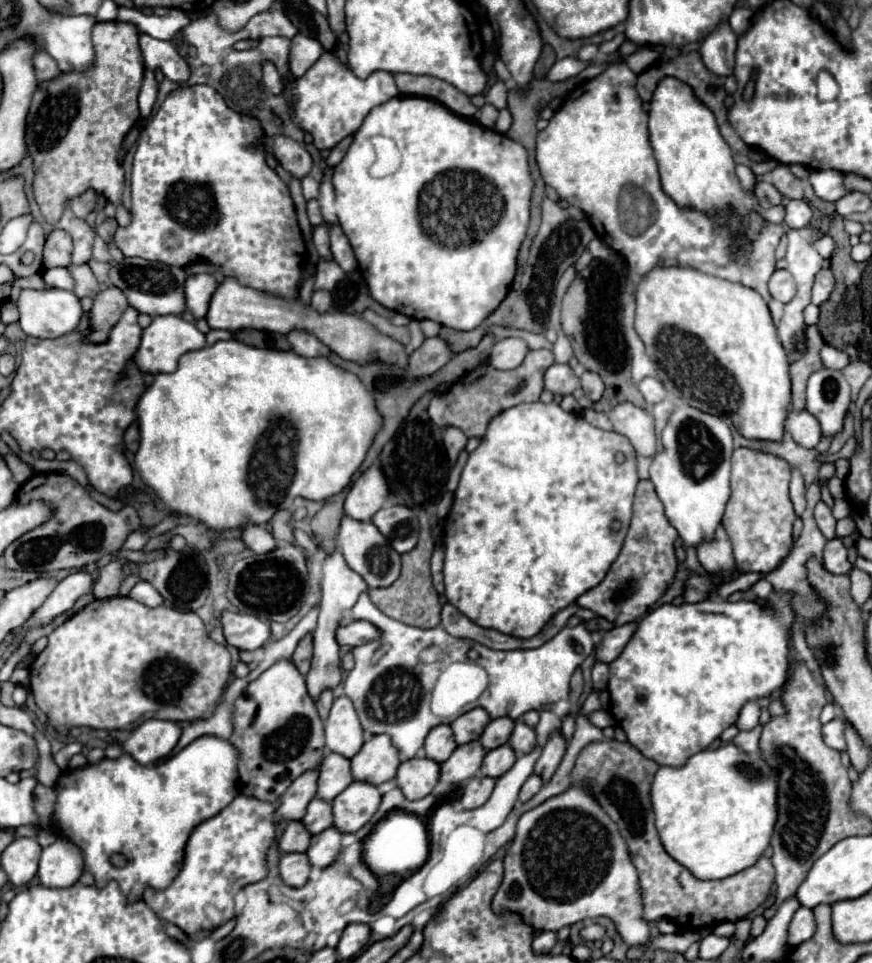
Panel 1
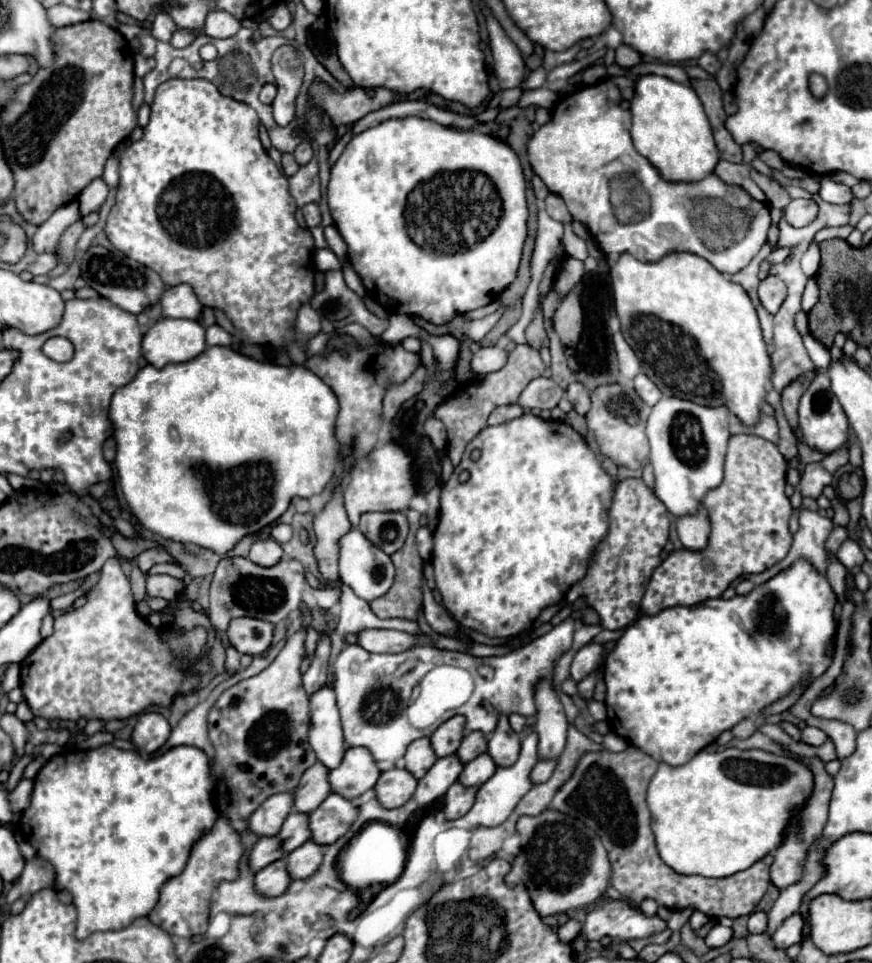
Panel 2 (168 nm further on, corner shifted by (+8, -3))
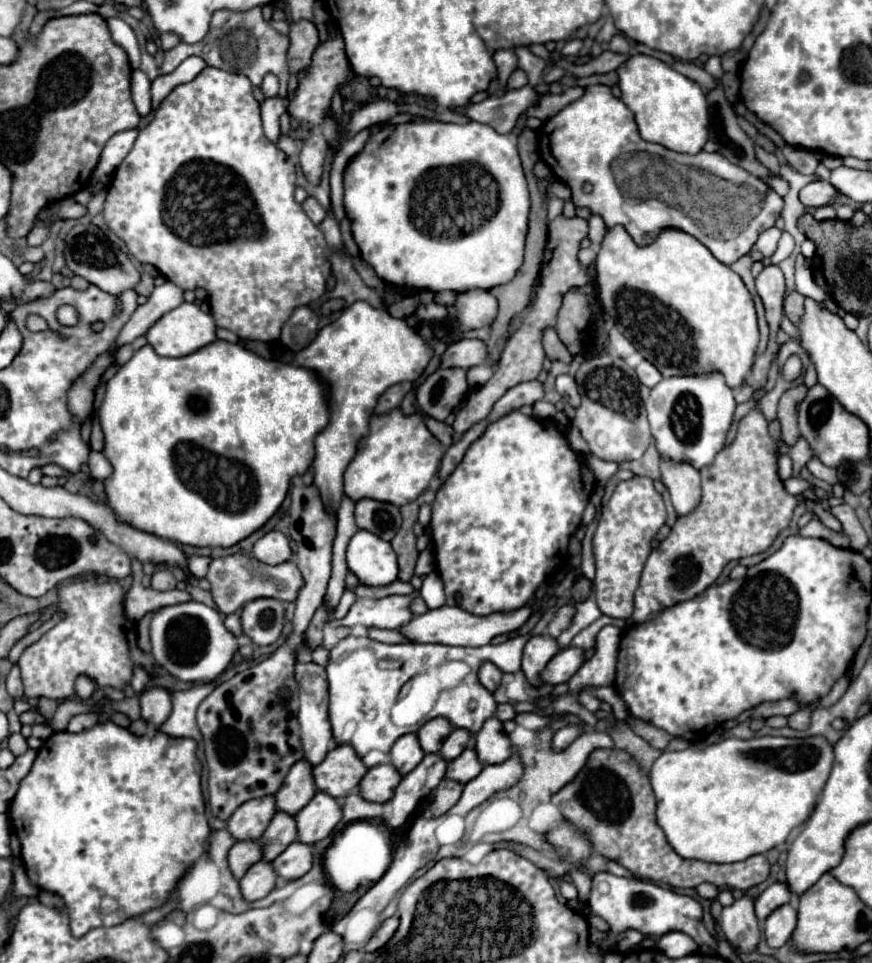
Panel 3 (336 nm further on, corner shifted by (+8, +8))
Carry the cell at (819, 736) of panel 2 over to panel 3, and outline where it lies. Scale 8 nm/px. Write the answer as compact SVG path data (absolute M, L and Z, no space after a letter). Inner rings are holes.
M803 710L803 712L795 712L789 716L789 726L793 730L807 730L811 726L811 710Z

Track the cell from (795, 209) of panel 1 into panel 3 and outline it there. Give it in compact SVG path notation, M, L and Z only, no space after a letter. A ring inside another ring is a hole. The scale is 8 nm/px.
M815 180L815 182L807 184L805 188L801 188L799 202L805 208L819 208L819 206L829 204L833 200L833 196L835 196L835 188L831 188L829 182Z

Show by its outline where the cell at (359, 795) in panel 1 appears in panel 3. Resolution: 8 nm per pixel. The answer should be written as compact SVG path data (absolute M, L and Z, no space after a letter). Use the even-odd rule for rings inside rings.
M317 792L313 800L295 814L299 834L297 840L305 844L315 844L327 838L341 818L343 818L341 804L333 796Z

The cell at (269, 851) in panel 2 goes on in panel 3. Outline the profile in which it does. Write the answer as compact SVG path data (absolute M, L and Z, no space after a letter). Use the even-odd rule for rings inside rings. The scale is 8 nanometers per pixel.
M243 840L237 842L229 852L229 866L235 874L235 878L241 878L255 862L263 858L261 844L257 840Z

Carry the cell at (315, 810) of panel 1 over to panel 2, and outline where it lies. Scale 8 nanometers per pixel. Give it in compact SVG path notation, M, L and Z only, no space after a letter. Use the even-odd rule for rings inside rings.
M289 813L287 819L283 821L283 827L277 833L277 837L279 837L281 845L283 845L283 853L285 855L289 855L297 847L301 847L311 837L311 831L307 827L307 815Z

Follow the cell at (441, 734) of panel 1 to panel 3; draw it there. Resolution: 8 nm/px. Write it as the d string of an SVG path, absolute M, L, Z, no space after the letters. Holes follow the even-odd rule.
M417 734L401 736L391 748L391 764L405 776L409 774L421 760L425 752L417 740Z

